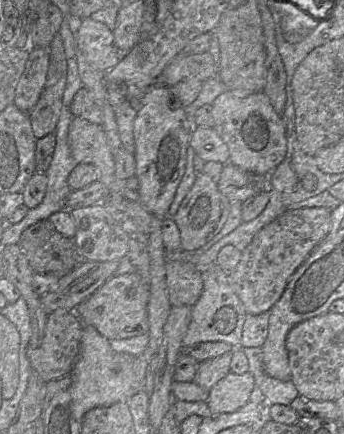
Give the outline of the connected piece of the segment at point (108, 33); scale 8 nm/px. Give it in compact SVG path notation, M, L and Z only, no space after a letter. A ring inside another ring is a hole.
M91 16L83 19L78 33L78 47L98 70L105 72L112 69L123 58L115 44L113 30Z

